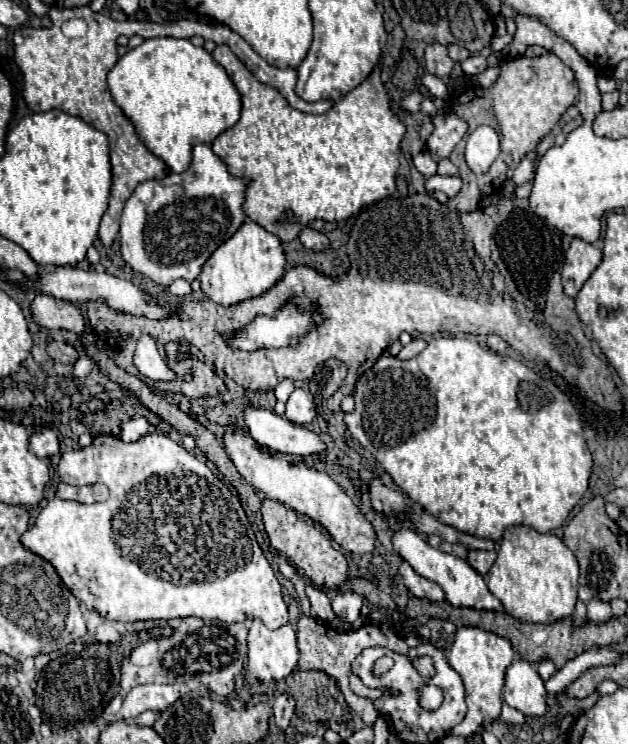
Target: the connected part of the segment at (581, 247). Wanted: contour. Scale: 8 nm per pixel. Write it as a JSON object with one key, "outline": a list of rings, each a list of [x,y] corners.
{"outline":[[[580,238],[572,240],[570,248],[564,254],[564,266],[562,266],[562,282],[564,282],[564,292],[568,296],[576,296],[582,284],[596,270],[596,266],[602,260],[602,248],[601,240],[593,244],[584,242]]]}

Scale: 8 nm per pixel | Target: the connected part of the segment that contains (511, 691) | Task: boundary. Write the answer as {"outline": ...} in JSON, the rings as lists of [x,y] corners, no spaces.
{"outline":[[[520,658],[506,670],[504,702],[524,716],[544,716],[548,710],[544,680],[536,668]]]}

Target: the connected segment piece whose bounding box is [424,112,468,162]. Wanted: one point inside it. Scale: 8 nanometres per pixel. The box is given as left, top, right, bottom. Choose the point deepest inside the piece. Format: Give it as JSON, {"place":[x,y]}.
{"place":[448,130]}

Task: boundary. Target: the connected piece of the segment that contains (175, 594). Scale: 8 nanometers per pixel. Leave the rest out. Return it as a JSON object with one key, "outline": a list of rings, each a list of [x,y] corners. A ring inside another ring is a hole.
{"outline":[[[144,434],[138,442],[122,442],[120,438],[114,436],[96,436],[92,440],[92,444],[88,448],[80,448],[80,450],[72,450],[66,452],[66,462],[74,462],[74,458],[80,458],[78,462],[92,462],[92,470],[98,472],[100,482],[104,482],[110,490],[110,498],[106,502],[98,502],[98,504],[78,504],[78,502],[70,502],[70,500],[60,500],[58,497],[52,498],[48,502],[48,506],[38,514],[38,518],[34,520],[34,526],[28,528],[20,542],[26,550],[38,554],[40,558],[44,558],[46,562],[50,562],[58,576],[62,578],[64,586],[80,600],[84,602],[84,606],[88,610],[96,610],[98,614],[102,614],[104,618],[108,616],[110,620],[120,620],[120,622],[136,622],[136,620],[160,620],[160,618],[186,618],[186,616],[196,616],[202,620],[222,620],[228,624],[246,620],[246,618],[260,618],[268,628],[280,628],[284,624],[288,624],[288,608],[282,600],[282,592],[280,592],[280,582],[274,576],[266,556],[262,554],[256,536],[250,528],[250,522],[244,514],[244,508],[240,504],[240,500],[224,486],[224,482],[220,478],[216,478],[212,474],[212,470],[206,466],[204,460],[200,460],[198,456],[186,452],[178,442],[174,442],[170,436],[164,434]]]}

